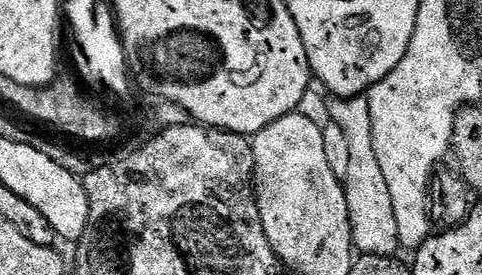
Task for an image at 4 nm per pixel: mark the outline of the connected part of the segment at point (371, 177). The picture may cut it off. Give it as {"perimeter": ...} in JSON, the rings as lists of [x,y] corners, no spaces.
{"perimeter":[[[366,96],[337,97],[330,102],[331,124],[341,127],[349,146],[349,171],[341,178],[349,207],[351,244],[360,254],[394,257],[400,252],[397,215],[393,215],[393,195],[385,183],[385,171],[373,151],[373,115],[369,115]]]}

